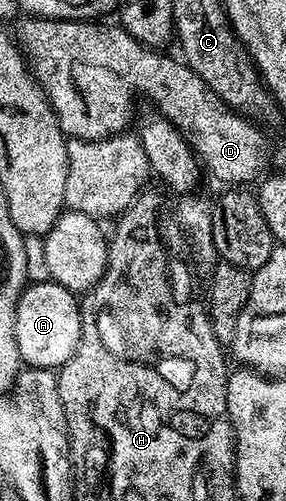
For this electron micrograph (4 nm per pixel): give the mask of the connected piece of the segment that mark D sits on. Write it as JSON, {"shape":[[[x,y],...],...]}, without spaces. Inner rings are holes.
{"shape":[[[33,16],[23,19],[20,49],[30,67],[30,73],[46,93],[63,134],[94,142],[97,138],[109,138],[112,134],[123,133],[129,127],[126,125],[134,110],[134,97],[143,94],[154,101],[153,109],[168,119],[186,138],[201,165],[210,169],[212,177],[230,182],[226,184],[250,184],[246,182],[252,181],[254,177],[257,179],[263,173],[262,165],[268,162],[268,146],[266,150],[263,127],[224,104],[224,100],[220,100],[220,96],[216,96],[216,92],[212,92],[212,88],[208,88],[208,84],[204,84],[204,80],[200,80],[200,76],[196,76],[196,72],[192,72],[185,61],[177,57],[169,58],[166,52],[141,45],[118,24],[97,26],[100,24],[94,20],[54,21]]]}

